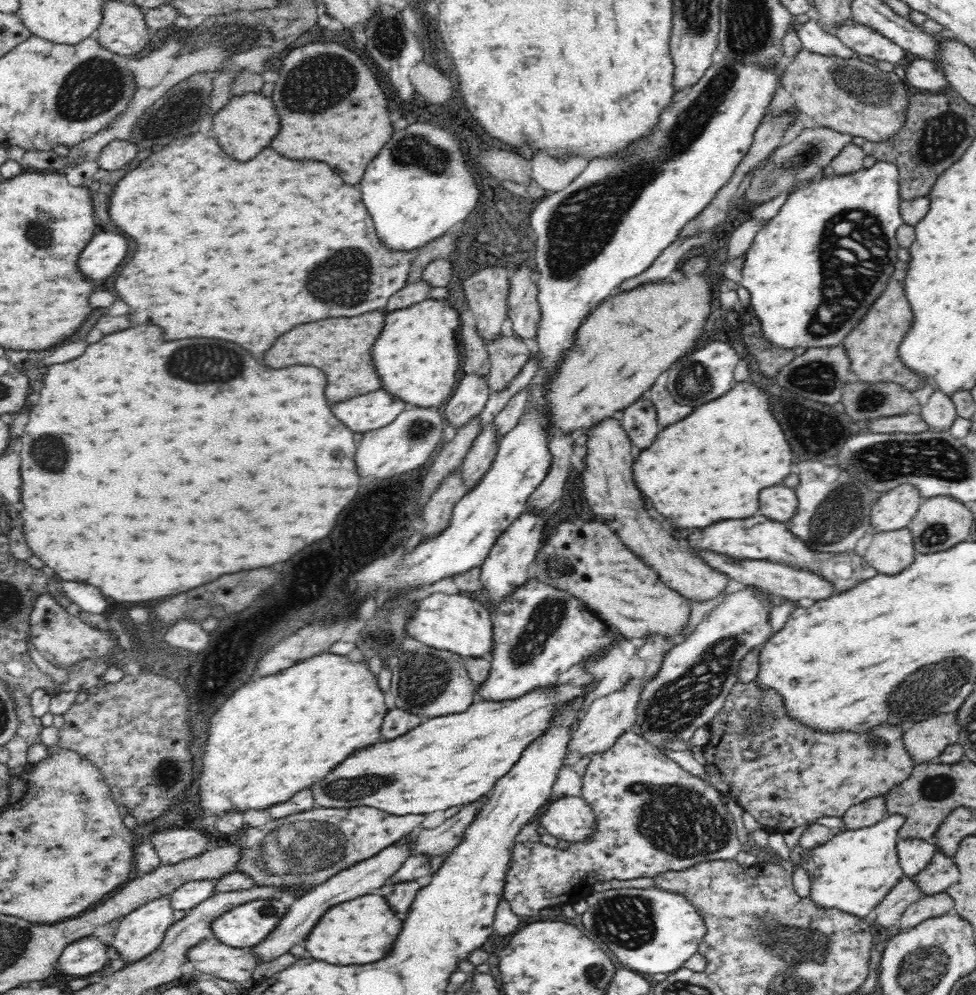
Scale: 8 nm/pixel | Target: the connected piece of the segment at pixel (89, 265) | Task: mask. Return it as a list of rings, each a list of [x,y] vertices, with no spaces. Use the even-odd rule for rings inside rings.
[[[100,232],[80,254],[80,270],[92,278],[100,280],[118,270],[118,266],[128,256],[128,240],[114,232]]]

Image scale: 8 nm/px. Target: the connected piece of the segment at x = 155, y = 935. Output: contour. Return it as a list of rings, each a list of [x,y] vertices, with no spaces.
[[[169,895],[156,900],[150,900],[140,905],[130,914],[120,919],[118,932],[116,932],[116,951],[126,956],[127,963],[134,963],[149,956],[152,951],[157,950],[164,941],[168,928],[175,923],[174,910],[171,907]]]

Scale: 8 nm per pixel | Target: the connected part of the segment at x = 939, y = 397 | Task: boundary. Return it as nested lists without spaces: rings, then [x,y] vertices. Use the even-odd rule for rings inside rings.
[[[934,391],[926,405],[921,408],[922,420],[935,431],[950,431],[958,418],[955,404],[948,395]]]

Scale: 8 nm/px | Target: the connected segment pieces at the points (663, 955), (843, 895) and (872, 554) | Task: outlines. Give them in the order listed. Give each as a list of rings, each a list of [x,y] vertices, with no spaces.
[[[663,888],[609,889],[590,892],[585,898],[588,908],[581,915],[590,940],[612,952],[626,968],[644,974],[676,973],[700,952],[708,927],[698,909],[682,894]]]
[[[888,815],[884,817],[884,820],[881,820],[878,824],[868,828],[859,828],[856,830],[847,830],[842,832],[836,832],[836,834],[832,837],[832,840],[829,840],[826,844],[821,844],[816,848],[810,849],[810,855],[806,856],[804,859],[804,869],[809,876],[811,882],[811,890],[810,890],[810,899],[814,901],[816,907],[820,909],[828,909],[828,910],[838,910],[844,913],[848,913],[849,915],[854,915],[858,918],[864,919],[867,915],[871,915],[871,910],[876,908],[880,901],[894,888],[902,877],[904,876],[902,867],[899,865],[899,858],[897,855],[897,840],[899,838],[899,830],[900,827],[904,824],[904,816],[902,815]]]
[[[904,528],[874,534],[863,559],[877,573],[894,576],[914,562],[915,554],[912,533]]]

